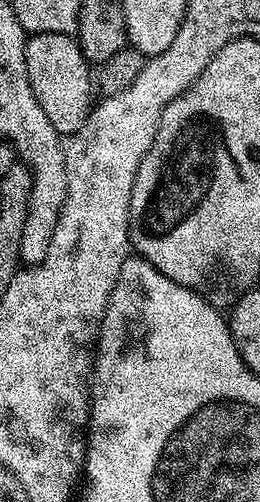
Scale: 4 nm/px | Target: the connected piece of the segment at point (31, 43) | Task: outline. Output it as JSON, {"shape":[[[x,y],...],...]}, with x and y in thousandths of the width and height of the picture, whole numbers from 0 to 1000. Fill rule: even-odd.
{"shape":[[[127,66],[92,86],[92,124],[131,197],[177,221],[177,237],[235,269],[300,263],[362,215],[362,145],[338,139],[346,124],[323,116],[304,80],[254,66]]]}

